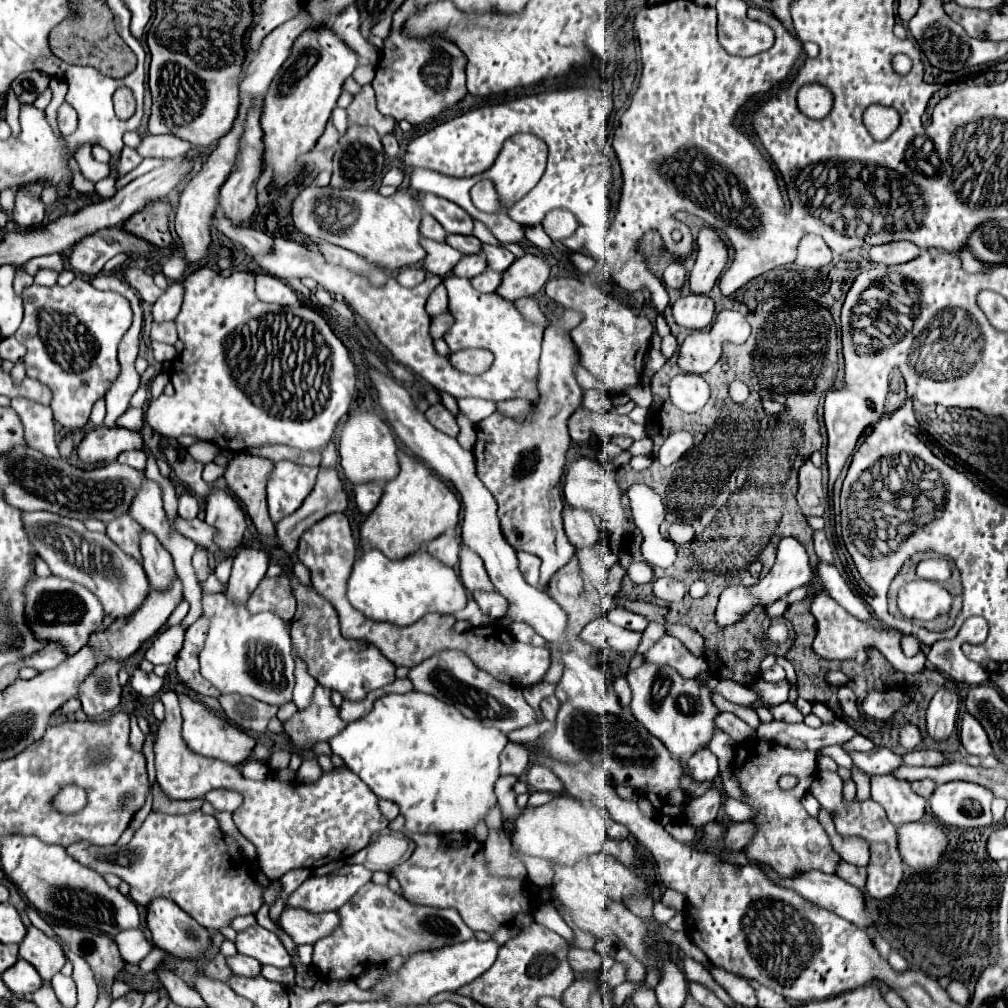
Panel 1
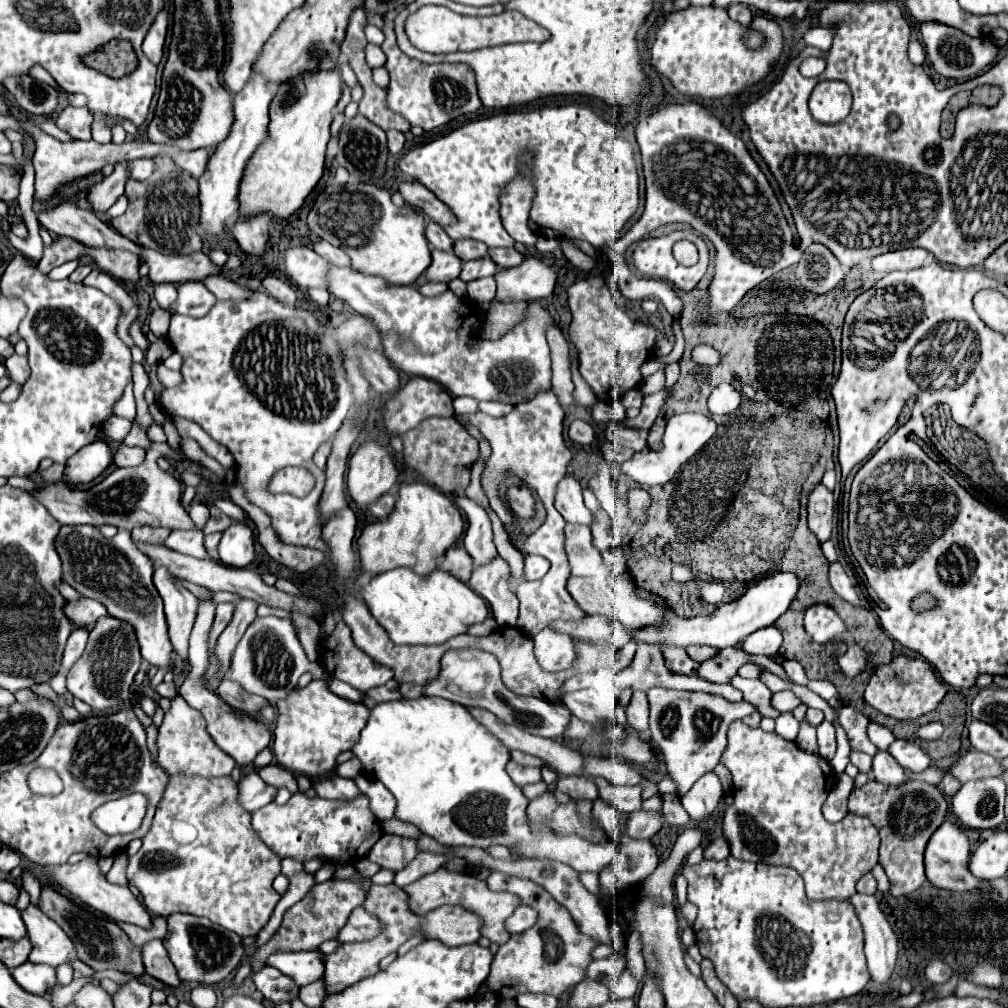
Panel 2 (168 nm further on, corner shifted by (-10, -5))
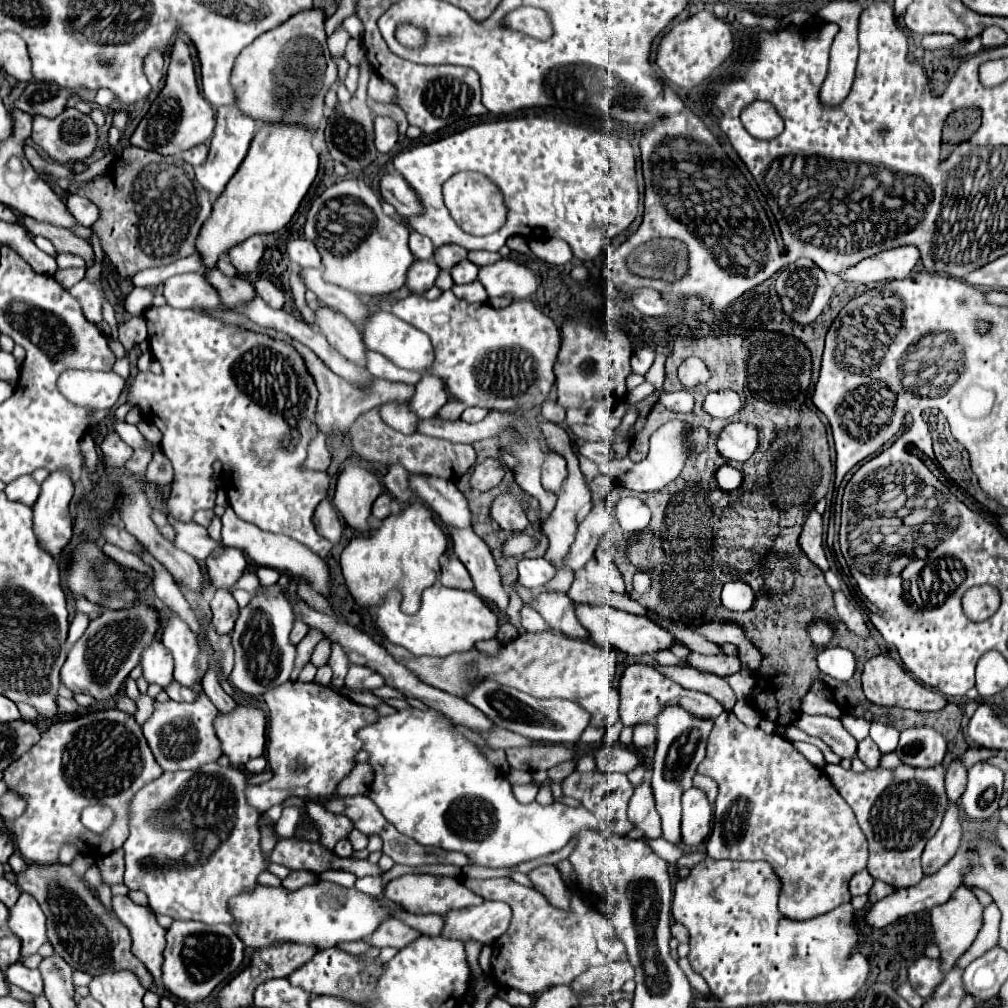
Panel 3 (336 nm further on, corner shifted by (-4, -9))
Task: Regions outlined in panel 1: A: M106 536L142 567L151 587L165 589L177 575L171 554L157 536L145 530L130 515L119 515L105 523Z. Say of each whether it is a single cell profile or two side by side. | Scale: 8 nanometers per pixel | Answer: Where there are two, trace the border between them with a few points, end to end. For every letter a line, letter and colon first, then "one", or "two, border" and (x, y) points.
A: two, border (143, 529), (138, 534), (142, 564)

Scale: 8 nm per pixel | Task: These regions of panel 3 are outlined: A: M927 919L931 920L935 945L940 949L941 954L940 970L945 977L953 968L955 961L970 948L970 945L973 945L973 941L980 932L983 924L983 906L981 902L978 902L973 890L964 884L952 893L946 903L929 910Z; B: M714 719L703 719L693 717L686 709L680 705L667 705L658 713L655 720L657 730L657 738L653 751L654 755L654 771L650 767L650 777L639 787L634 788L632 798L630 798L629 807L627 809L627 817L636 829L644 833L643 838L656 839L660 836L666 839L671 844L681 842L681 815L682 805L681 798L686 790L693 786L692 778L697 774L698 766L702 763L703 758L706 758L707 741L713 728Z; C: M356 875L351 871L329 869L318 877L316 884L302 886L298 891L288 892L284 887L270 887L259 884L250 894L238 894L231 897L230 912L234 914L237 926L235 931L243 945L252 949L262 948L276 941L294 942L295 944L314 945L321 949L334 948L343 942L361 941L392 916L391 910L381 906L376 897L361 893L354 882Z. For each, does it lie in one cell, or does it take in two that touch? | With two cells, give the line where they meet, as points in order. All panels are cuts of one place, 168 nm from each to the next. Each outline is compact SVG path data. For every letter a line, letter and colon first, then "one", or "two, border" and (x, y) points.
A: one
B: two, border (648, 779), (654, 799), (654, 807), (660, 818), (662, 835)
C: two, border (318, 880), (321, 879), (336, 882), (343, 886), (354, 887)

